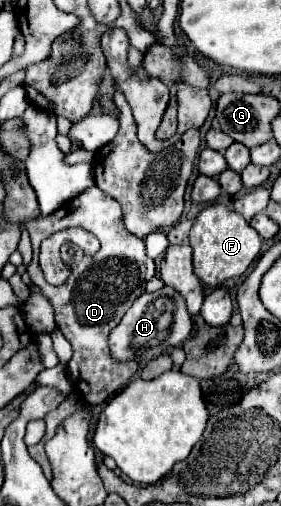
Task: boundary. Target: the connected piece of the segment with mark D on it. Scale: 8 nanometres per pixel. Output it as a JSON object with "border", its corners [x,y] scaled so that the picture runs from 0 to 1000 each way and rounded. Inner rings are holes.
{"border":[[[345,368],[310,372],[288,387],[260,391],[246,407],[217,407],[203,419],[174,427],[103,435],[89,447],[117,478],[117,514],[96,526],[96,538],[110,545],[110,557],[146,569],[146,577],[196,609],[196,632],[210,636],[224,664],[260,684],[260,704],[238,719],[260,775],[281,779],[317,798],[367,798],[388,783],[452,763],[466,743],[495,731],[488,711],[473,715],[402,711],[381,668],[395,648],[423,640],[431,625],[452,617],[473,593],[516,577],[516,561],[552,545],[552,518],[516,502],[516,474],[445,455],[431,407],[395,387],[359,379]],[[253,447],[317,455],[331,466],[345,466],[345,474],[359,478],[359,494],[345,498],[345,506],[331,506],[331,530],[267,534],[267,545],[253,545],[260,561],[181,565],[160,557],[146,530],[132,522],[139,482],[189,458]]]}

